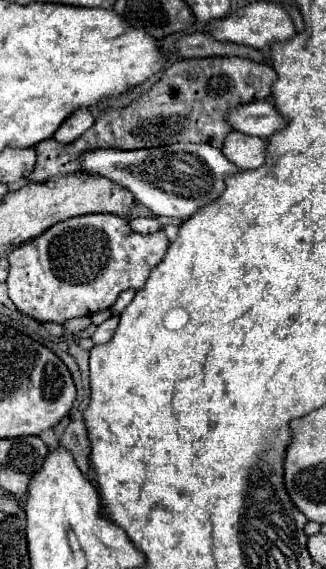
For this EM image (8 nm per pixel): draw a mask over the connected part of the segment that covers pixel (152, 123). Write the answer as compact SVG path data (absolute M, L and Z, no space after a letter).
M212 56L178 60L168 66L160 80L136 100L122 108L106 108L78 140L70 144L60 144L48 138L34 146L36 164L30 182L46 182L56 174L76 172L78 156L92 148L158 148L172 142L208 142L212 146L222 146L224 136L232 130L224 124L224 108L234 108L244 102L264 100L270 96L270 86L276 80L276 72L270 64L254 62L240 56Z

